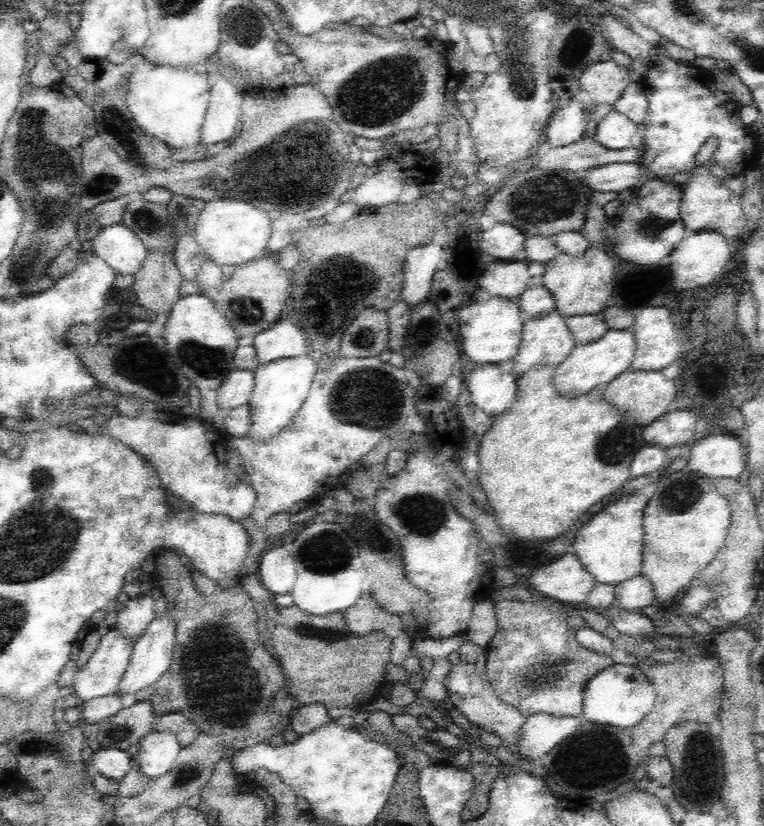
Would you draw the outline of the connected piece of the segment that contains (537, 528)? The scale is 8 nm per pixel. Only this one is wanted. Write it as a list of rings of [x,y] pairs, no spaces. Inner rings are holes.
[[[537,366],[518,376],[516,400],[514,404],[506,410],[506,412],[493,417],[492,426],[482,436],[482,442],[480,442],[477,451],[479,457],[477,479],[479,480],[481,488],[484,488],[486,496],[488,496],[490,506],[494,508],[494,516],[496,516],[500,528],[504,530],[504,534],[506,535],[536,541],[552,540],[552,538],[560,536],[562,532],[566,532],[566,530],[578,520],[578,516],[582,516],[584,512],[588,512],[590,506],[594,506],[596,502],[604,500],[606,496],[610,496],[610,494],[614,494],[614,492],[620,490],[626,482],[632,479],[629,474],[632,460],[635,458],[638,450],[640,450],[642,446],[645,446],[644,438],[642,438],[642,428],[638,428],[640,424],[634,422],[634,419],[628,418],[628,415],[622,413],[622,411],[616,409],[614,405],[606,401],[601,388],[595,388],[589,393],[581,394],[577,397],[564,397],[564,395],[560,395],[560,393],[556,391],[556,387],[552,385],[552,376],[554,376],[553,366]]]

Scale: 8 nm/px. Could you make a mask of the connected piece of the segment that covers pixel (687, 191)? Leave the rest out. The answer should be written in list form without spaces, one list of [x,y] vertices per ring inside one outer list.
[[[696,165],[691,179],[682,185],[680,216],[688,231],[712,231],[724,235],[728,242],[748,235],[741,197],[734,193],[720,178],[708,173],[706,165]]]

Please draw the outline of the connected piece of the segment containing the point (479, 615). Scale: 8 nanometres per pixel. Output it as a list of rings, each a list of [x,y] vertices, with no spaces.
[[[493,598],[477,602],[474,605],[468,628],[464,631],[465,636],[474,644],[486,647],[496,630],[497,620]]]

